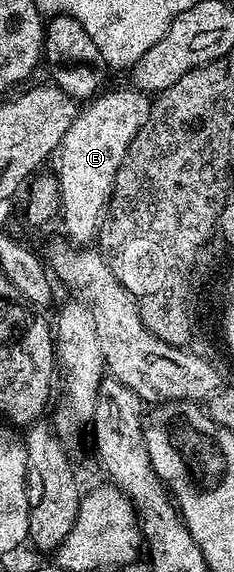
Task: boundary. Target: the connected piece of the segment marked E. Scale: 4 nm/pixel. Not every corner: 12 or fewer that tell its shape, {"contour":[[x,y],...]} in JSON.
{"contour":[[144,91],[78,112],[55,168],[74,245],[100,236],[115,173],[149,120]]}

